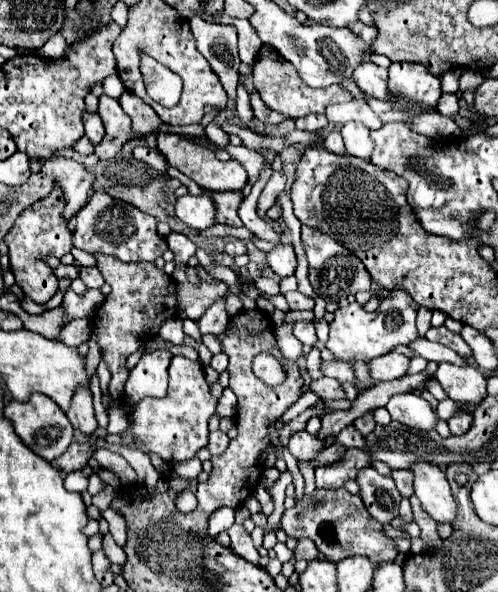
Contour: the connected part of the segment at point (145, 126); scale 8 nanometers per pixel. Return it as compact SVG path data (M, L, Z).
M125 92L119 98L119 104L129 114L129 118L133 122L133 132L137 136L145 136L163 124L159 120L159 116L155 116L155 110L151 106L147 106L147 102L139 100L137 96L131 96L131 92Z

